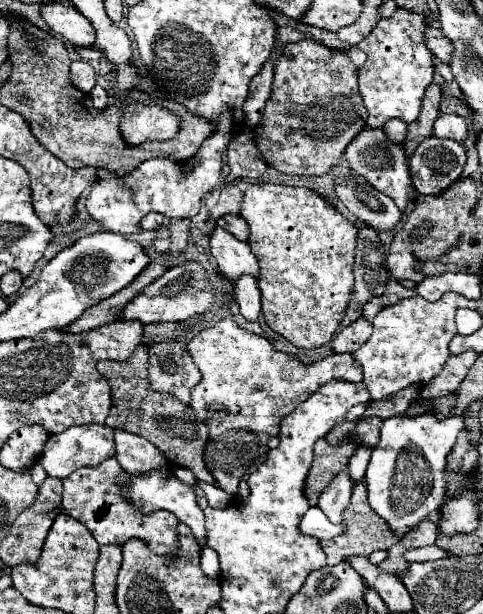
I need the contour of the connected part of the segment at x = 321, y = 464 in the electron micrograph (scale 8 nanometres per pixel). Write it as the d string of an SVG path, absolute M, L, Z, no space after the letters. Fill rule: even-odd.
M353 435L343 439L339 445L331 445L325 437L315 443L315 461L305 485L305 495L311 505L317 505L319 495L325 491L329 481L337 477L337 473L348 464L359 447L365 447L365 441L353 441Z

